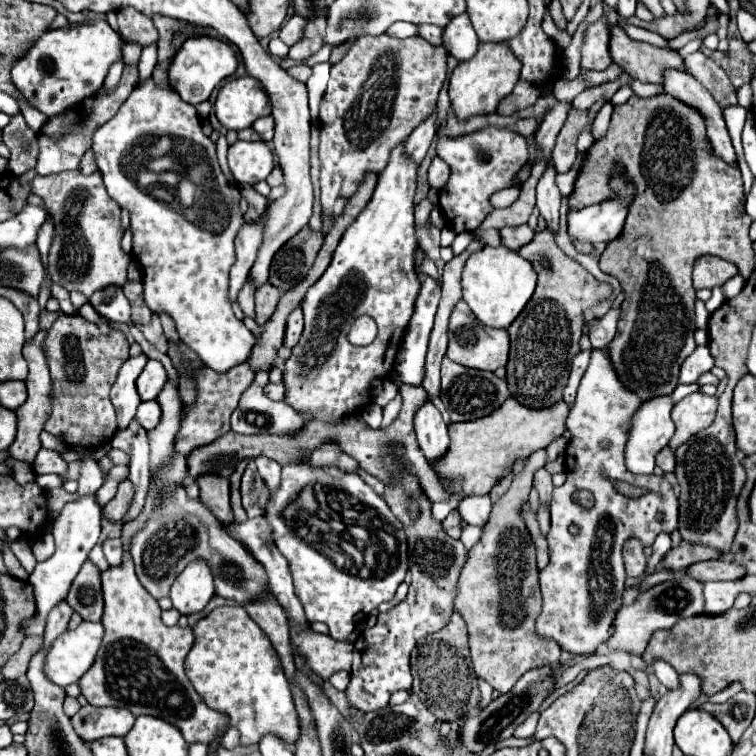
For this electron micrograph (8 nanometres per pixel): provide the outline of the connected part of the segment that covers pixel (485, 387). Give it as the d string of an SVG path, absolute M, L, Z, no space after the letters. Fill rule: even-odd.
M450 358L442 360L442 402L452 418L452 422L470 422L482 416L492 414L508 398L508 386L494 372L480 372L452 362Z

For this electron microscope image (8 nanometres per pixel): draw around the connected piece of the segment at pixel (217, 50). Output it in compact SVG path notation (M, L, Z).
M196 36L196 38L188 38L178 54L174 56L174 60L170 62L170 68L168 68L168 82L170 86L174 88L174 92L180 94L180 98L188 104L200 104L204 100L210 98L212 90L228 76L232 76L236 72L236 66L238 66L238 60L236 60L236 54L234 50L218 40L218 38L210 38L210 36Z

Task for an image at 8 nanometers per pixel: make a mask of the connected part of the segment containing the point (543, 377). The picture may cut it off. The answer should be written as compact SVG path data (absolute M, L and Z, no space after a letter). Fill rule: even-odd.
M540 232L534 240L518 252L522 258L534 264L538 272L538 286L526 308L508 328L510 334L510 360L506 364L506 382L510 392L524 406L550 406L562 398L566 378L570 374L570 362L578 354L578 340L582 336L584 316L582 312L606 296L606 288L582 268L574 258L566 256L554 242L550 232ZM550 258L552 268L542 270L540 260Z

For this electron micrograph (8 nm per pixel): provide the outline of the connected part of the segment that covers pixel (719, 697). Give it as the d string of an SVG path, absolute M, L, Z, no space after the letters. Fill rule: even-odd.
M730 684L726 690L722 690L722 692L718 692L718 694L714 694L714 696L710 696L708 700L710 702L726 702L728 698L732 698L736 692L740 692L742 688L738 686L738 684Z

